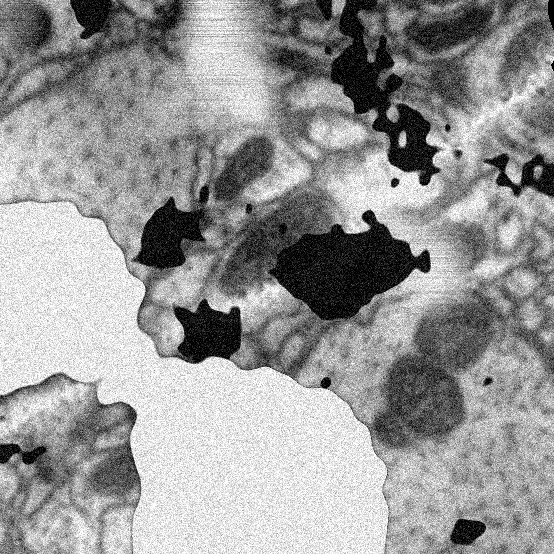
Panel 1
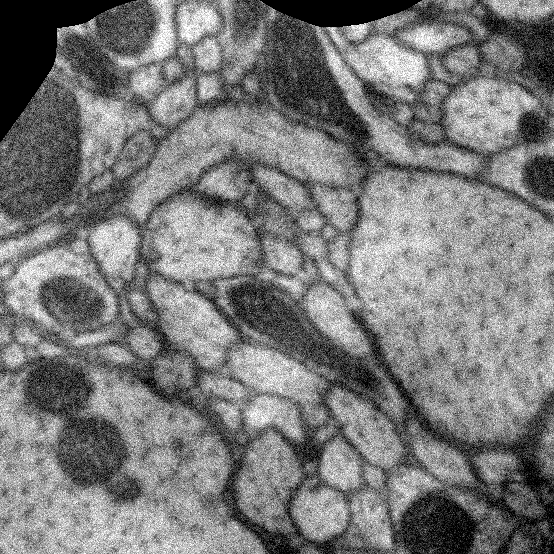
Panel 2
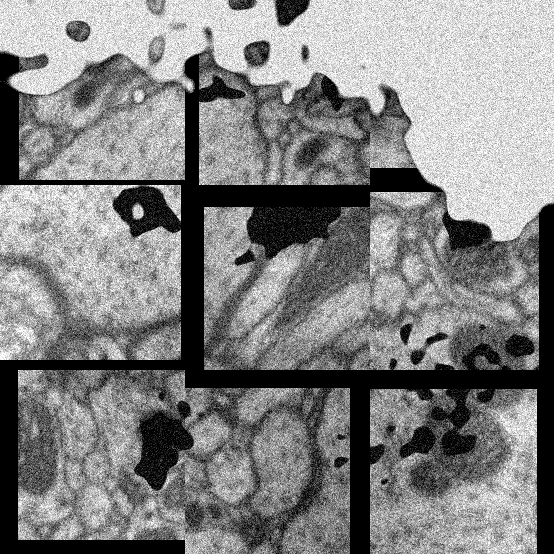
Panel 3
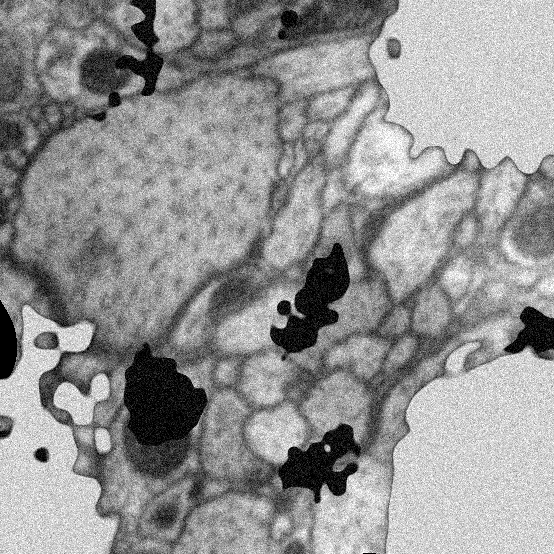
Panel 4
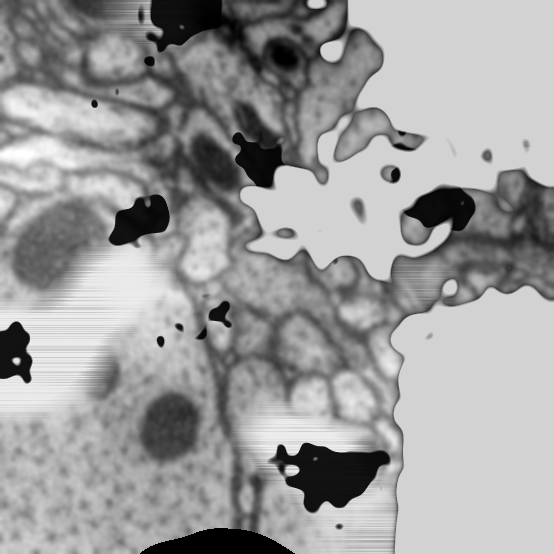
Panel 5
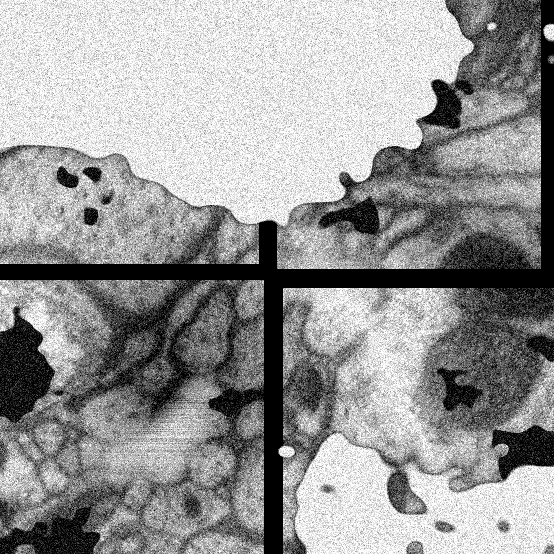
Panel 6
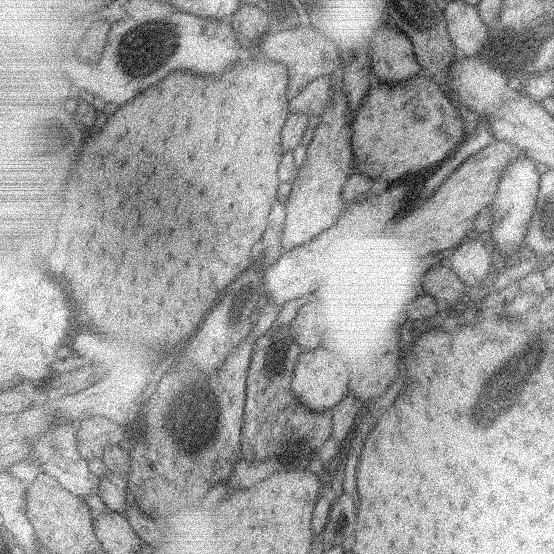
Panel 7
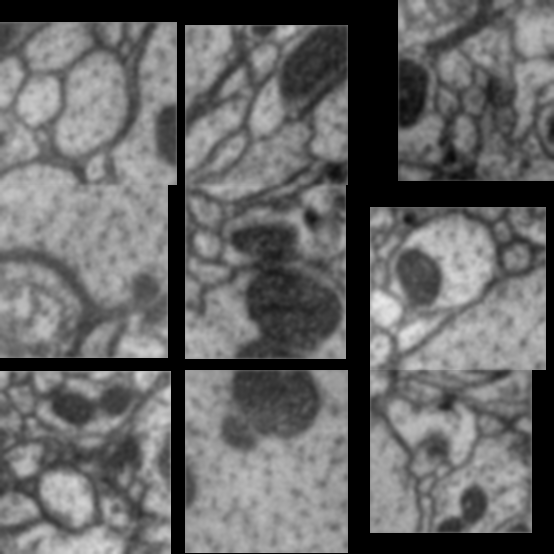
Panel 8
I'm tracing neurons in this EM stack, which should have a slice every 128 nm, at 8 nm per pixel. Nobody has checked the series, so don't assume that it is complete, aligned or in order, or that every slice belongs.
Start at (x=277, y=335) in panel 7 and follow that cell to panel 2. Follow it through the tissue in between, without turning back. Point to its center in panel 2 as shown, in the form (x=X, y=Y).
(x=370, y=530)

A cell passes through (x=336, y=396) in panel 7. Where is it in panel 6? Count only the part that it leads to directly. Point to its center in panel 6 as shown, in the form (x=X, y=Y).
(x=210, y=464)

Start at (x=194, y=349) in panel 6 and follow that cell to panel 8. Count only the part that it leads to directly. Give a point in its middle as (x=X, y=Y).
(x=200, y=138)

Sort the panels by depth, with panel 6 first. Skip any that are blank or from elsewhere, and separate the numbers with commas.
6, 5, 8, 1, 3, 2, 4, 7

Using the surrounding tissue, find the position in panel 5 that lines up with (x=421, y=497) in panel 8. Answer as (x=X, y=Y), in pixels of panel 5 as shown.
(x=296, y=110)

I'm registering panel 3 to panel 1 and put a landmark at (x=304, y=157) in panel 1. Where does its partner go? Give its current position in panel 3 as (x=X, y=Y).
(x=366, y=146)

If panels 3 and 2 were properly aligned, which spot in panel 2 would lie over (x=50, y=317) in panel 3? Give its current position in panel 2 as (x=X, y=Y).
(x=530, y=440)

